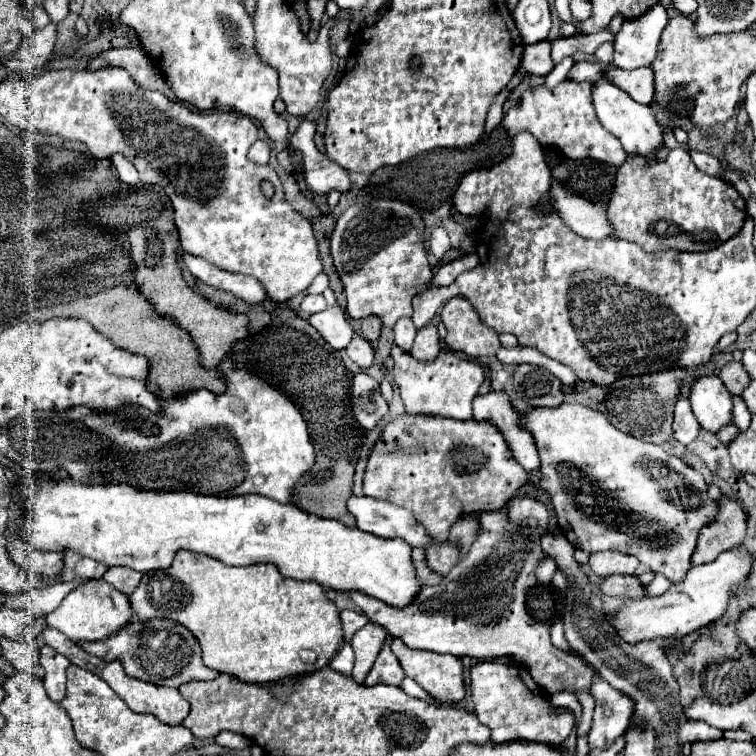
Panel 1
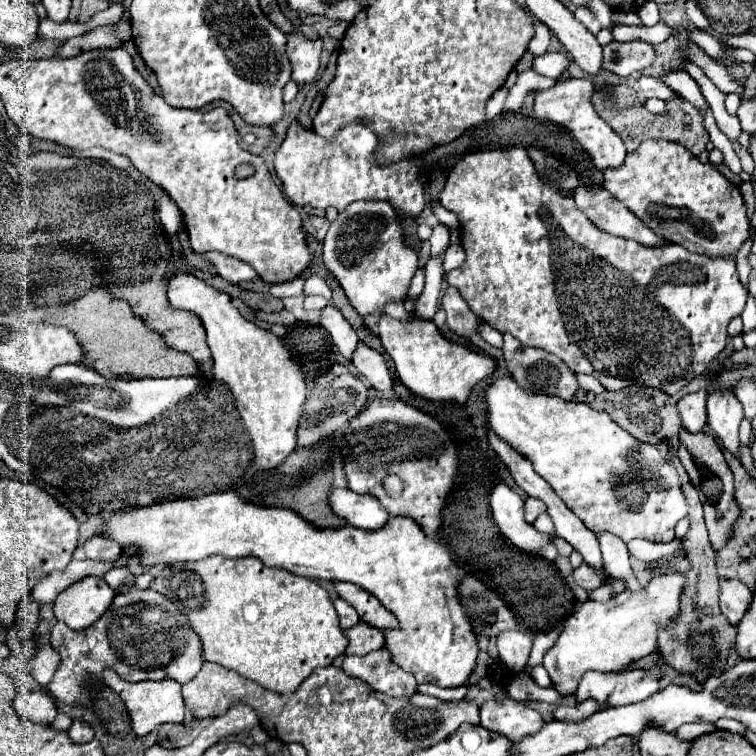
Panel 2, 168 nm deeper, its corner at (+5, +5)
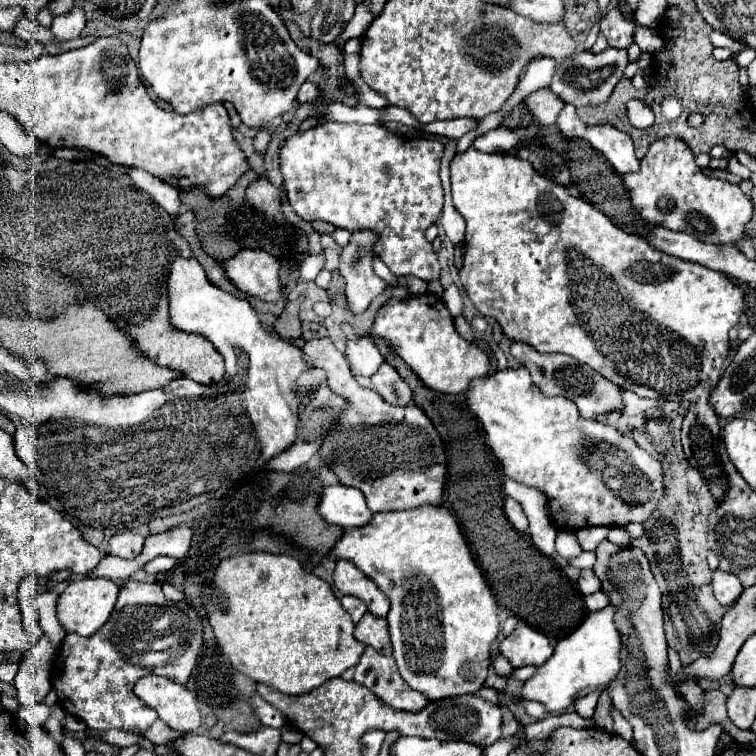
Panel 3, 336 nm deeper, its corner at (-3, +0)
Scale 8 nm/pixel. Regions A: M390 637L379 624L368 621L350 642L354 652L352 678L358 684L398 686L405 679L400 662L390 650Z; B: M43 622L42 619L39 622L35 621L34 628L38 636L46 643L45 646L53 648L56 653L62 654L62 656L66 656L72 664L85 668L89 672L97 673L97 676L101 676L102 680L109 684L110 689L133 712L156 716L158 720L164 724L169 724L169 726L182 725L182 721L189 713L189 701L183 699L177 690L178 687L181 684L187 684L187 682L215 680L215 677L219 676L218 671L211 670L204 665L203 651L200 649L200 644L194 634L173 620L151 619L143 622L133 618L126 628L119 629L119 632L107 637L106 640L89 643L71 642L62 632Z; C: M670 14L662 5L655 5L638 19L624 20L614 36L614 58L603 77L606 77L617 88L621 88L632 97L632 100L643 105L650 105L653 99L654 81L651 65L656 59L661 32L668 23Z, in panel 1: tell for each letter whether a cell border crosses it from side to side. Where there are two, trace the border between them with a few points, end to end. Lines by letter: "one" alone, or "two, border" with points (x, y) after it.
A: two, border (389, 639), (381, 646), (365, 677), (365, 683)
B: two, border (79, 643), (83, 649), (99, 658), (107, 660), (116, 658), (129, 676), (176, 689)
C: two, border (613, 66), (616, 65), (626, 70), (641, 66), (650, 67)

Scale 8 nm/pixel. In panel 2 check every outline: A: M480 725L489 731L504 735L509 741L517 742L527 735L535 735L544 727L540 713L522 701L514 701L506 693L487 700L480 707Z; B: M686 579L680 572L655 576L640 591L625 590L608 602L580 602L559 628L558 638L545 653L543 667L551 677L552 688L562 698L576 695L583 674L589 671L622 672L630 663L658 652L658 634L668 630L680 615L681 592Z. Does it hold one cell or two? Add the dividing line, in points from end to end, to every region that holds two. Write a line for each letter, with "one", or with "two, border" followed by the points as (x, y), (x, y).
A: one
B: one

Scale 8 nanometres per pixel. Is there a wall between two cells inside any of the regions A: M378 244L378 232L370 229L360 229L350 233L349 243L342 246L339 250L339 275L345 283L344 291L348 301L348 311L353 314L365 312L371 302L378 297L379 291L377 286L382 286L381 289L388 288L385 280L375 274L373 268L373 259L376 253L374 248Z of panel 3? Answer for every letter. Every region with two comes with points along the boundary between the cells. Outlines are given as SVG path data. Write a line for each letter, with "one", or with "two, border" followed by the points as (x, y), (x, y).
A: one

